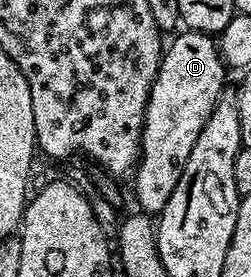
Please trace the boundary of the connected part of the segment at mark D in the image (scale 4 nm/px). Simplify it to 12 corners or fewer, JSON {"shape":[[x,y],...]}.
{"shape":[[217,39],[167,43],[145,108],[137,207],[158,216],[226,89]]}

